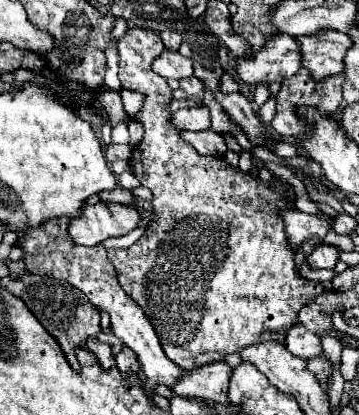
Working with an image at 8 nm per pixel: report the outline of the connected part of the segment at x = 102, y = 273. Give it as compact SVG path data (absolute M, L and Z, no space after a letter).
M59 217L59 219L51 219L39 225L37 229L29 229L27 235L25 233L19 235L17 243L25 251L23 259L27 263L27 271L35 275L63 279L71 283L73 287L79 287L79 291L83 291L97 309L105 309L111 315L113 335L125 341L125 345L137 355L137 361L145 373L147 385L149 383L165 385L173 389L173 385L179 381L179 377L183 377L185 371L167 359L151 321L147 319L143 309L139 309L139 305L135 305L135 301L121 289L115 267L107 257L107 249L102 244L93 247L75 245L67 233L67 223L69 223L67 217Z

